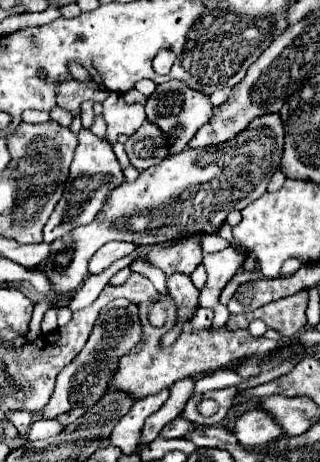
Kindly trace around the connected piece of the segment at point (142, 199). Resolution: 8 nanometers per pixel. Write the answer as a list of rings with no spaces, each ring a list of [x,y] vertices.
[[[277,113],[257,117],[247,131],[227,143],[203,149],[187,147],[179,155],[141,171],[133,183],[123,181],[113,189],[101,213],[89,225],[79,225],[51,243],[51,253],[43,269],[55,291],[67,295],[79,289],[87,277],[89,259],[109,241],[157,245],[181,237],[217,233],[237,203],[243,201],[247,205],[267,191],[267,183],[279,167],[281,155],[283,123]]]

